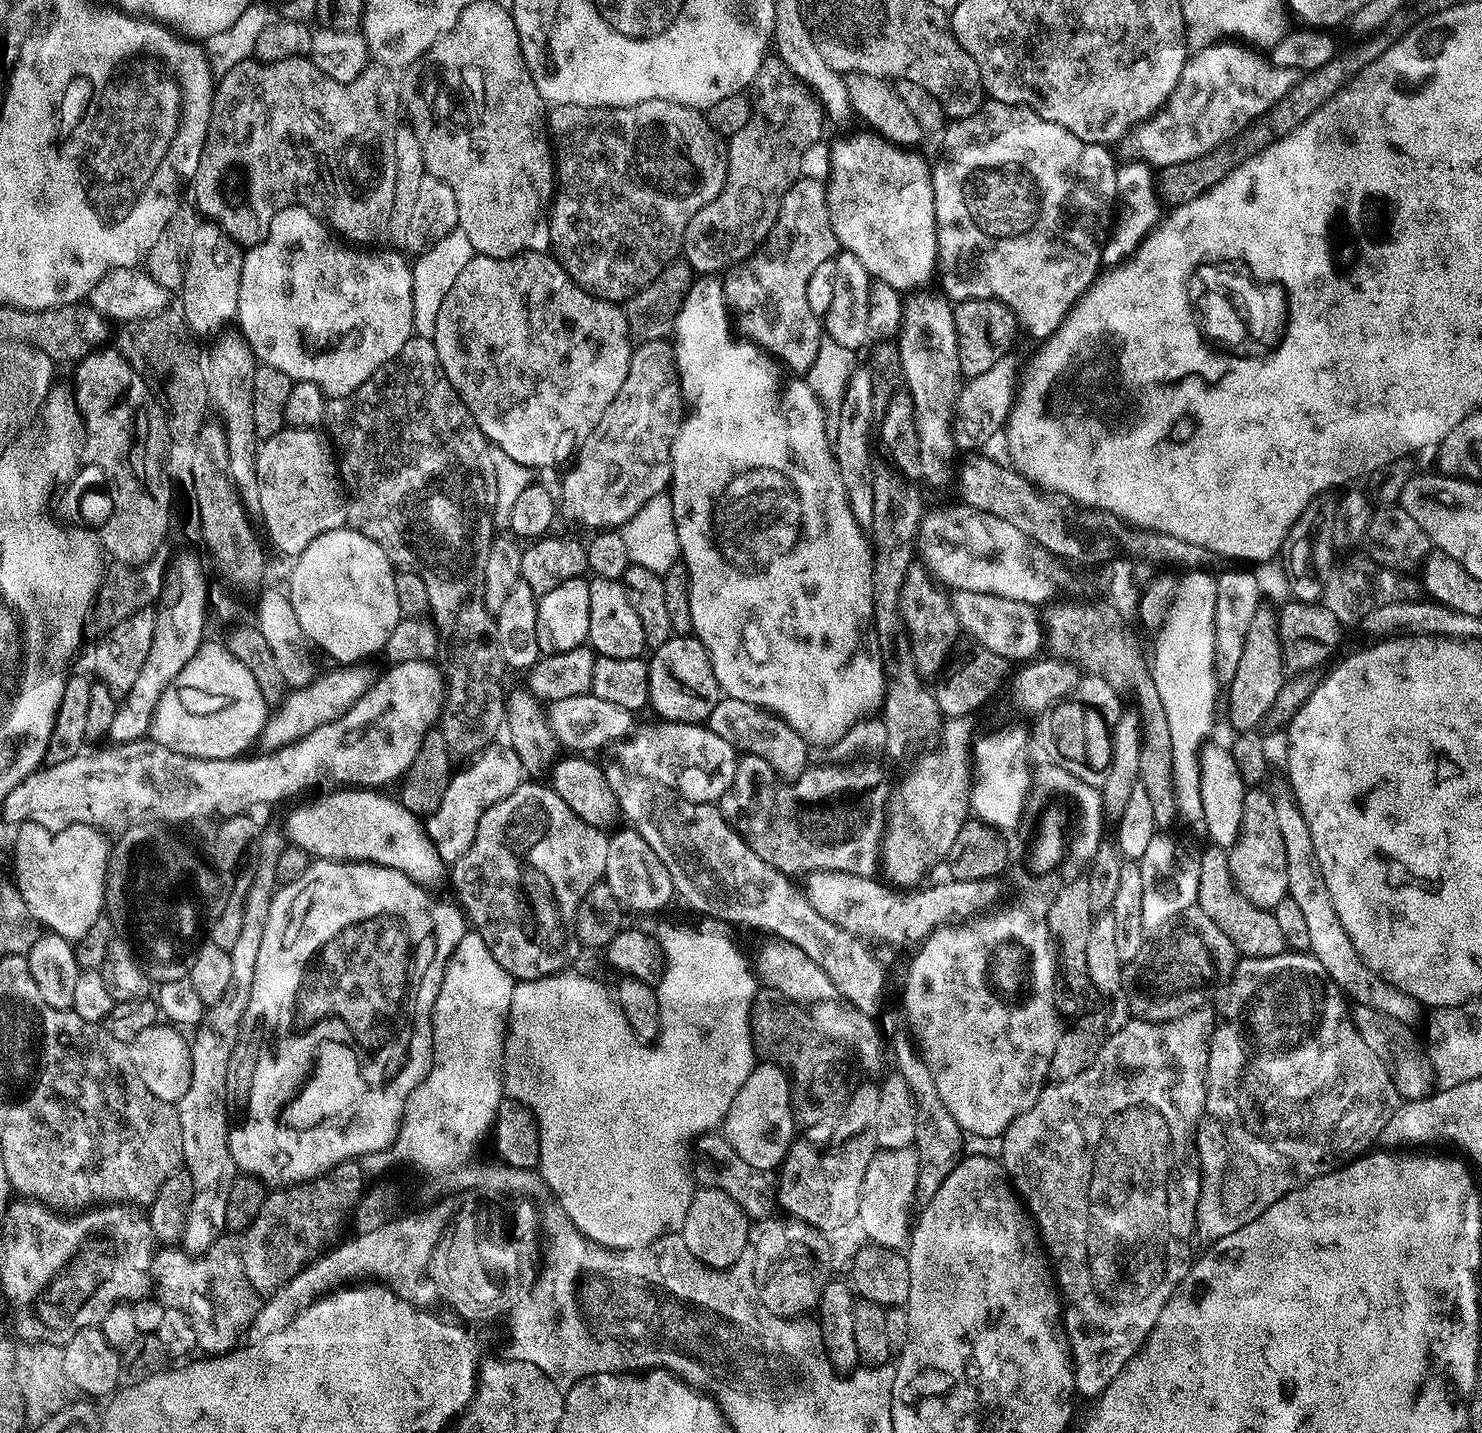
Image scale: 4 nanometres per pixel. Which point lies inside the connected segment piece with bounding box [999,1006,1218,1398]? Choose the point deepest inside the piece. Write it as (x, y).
(1106, 1164)

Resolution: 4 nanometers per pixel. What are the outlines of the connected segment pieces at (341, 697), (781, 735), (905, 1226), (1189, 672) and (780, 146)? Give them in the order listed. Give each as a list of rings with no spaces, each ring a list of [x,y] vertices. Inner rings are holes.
[[[367,663],[345,664],[333,667],[333,672],[317,675],[316,679],[311,680],[305,688],[291,689],[275,705],[274,711],[264,723],[264,729],[260,735],[258,744],[261,749],[275,750],[285,748],[288,744],[294,744],[306,738],[307,735],[320,726],[326,726],[330,722],[337,720],[339,716],[344,716],[366,690],[374,683],[374,675],[368,669]]]
[[[724,696],[718,706],[710,710],[706,726],[714,734],[726,738],[726,742],[730,742],[741,753],[762,758],[774,769],[781,781],[799,781],[801,774],[809,767],[810,745],[767,708],[759,708],[750,702]]]
[[[911,1147],[880,1150],[873,1155],[870,1166],[866,1166],[866,1176],[862,1178],[858,1202],[858,1225],[869,1245],[893,1250],[907,1245],[910,1239],[908,1211],[916,1200],[917,1176],[916,1153]]]
[[[1194,570],[1191,571],[1187,576],[1188,578],[1183,578],[1177,583],[1176,586],[1176,593],[1174,594],[1174,598],[1172,599],[1172,605],[1168,608],[1168,613],[1166,614],[1166,618],[1164,619],[1164,623],[1160,625],[1158,631],[1155,633],[1156,636],[1156,653],[1152,656],[1152,684],[1154,687],[1156,687],[1156,692],[1154,692],[1155,699],[1160,700],[1162,702],[1162,710],[1166,714],[1166,726],[1170,726],[1170,746],[1172,747],[1172,753],[1174,754],[1174,766],[1172,767],[1172,773],[1174,774],[1174,782],[1172,783],[1173,788],[1176,789],[1176,810],[1177,813],[1182,817],[1182,820],[1184,818],[1185,822],[1188,824],[1193,824],[1194,827],[1197,828],[1197,830],[1203,829],[1204,826],[1204,819],[1202,818],[1202,778],[1200,777],[1200,750],[1204,747],[1206,741],[1209,739],[1208,736],[1212,732],[1212,727],[1216,724],[1216,699],[1221,699],[1222,696],[1222,685],[1217,677],[1216,674],[1216,635],[1214,634],[1214,626],[1216,625],[1216,607],[1218,606],[1218,586],[1216,585],[1216,576],[1213,575],[1213,573],[1208,573],[1210,571],[1208,570]]]
[[[765,59],[760,73],[756,75],[755,88],[756,93],[751,93],[750,96],[752,101],[750,122],[746,122],[746,126],[742,126],[742,130],[731,136],[726,144],[728,153],[726,182],[718,198],[714,198],[714,202],[706,202],[706,206],[702,206],[702,210],[698,210],[694,218],[690,218],[690,226],[686,226],[682,259],[696,274],[723,273],[752,255],[763,244],[778,218],[778,210],[786,190],[790,190],[790,186],[800,176],[802,153],[808,147],[821,143],[822,140],[820,131],[823,130],[824,124],[826,125],[826,117],[816,97],[797,80],[796,75],[780,59]]]

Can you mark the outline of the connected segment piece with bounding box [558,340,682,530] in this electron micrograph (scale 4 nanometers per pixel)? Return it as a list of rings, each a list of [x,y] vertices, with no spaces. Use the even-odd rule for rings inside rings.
[[[649,340],[633,351],[618,398],[606,406],[602,422],[594,426],[569,472],[563,473],[558,493],[563,519],[576,519],[591,530],[620,530],[650,498],[661,495],[671,485],[672,439],[680,428],[682,397],[666,345]]]

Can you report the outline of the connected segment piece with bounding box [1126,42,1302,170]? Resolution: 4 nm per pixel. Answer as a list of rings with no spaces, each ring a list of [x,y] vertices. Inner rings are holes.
[[[1212,42],[1201,50],[1197,56],[1189,55],[1184,62],[1184,69],[1168,100],[1150,117],[1150,122],[1141,122],[1127,133],[1126,143],[1137,161],[1143,162],[1153,169],[1174,166],[1182,162],[1190,162],[1194,158],[1202,158],[1207,152],[1221,147],[1225,142],[1241,135],[1243,129],[1271,113],[1277,107],[1272,95],[1298,83],[1301,72],[1293,68],[1273,68],[1267,59],[1264,60],[1251,47],[1239,48],[1236,44],[1220,44]]]

